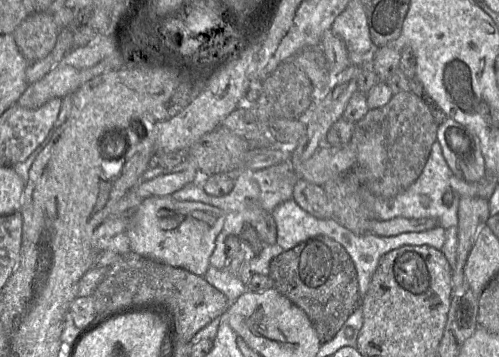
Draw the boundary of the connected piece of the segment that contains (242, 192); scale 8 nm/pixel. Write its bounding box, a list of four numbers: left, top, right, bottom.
[172,161,298,269]

